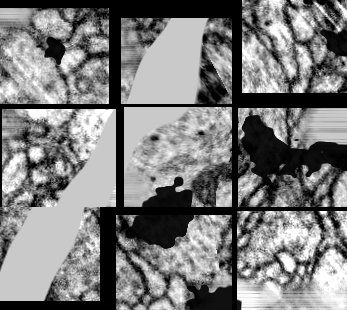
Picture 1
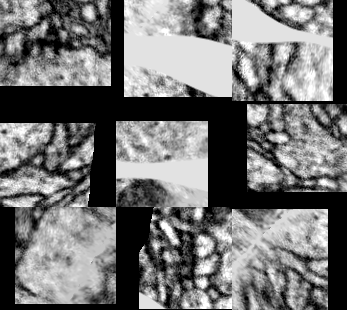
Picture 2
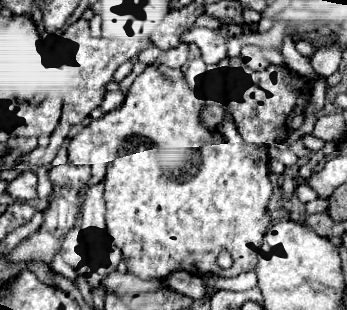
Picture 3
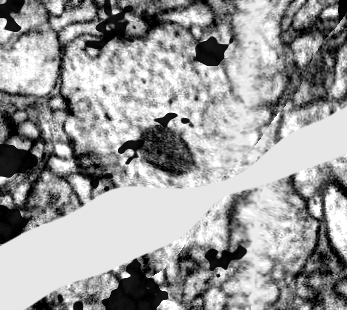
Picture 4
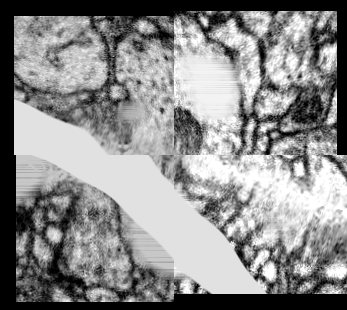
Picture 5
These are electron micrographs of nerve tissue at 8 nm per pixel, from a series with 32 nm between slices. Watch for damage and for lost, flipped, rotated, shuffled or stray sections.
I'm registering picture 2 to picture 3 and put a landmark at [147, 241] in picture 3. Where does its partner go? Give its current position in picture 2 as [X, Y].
[13, 132]

